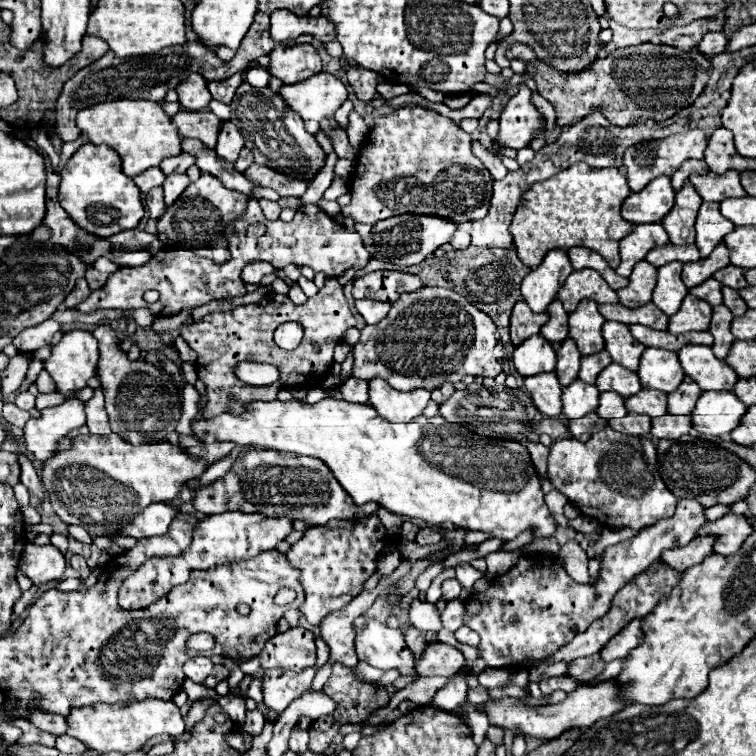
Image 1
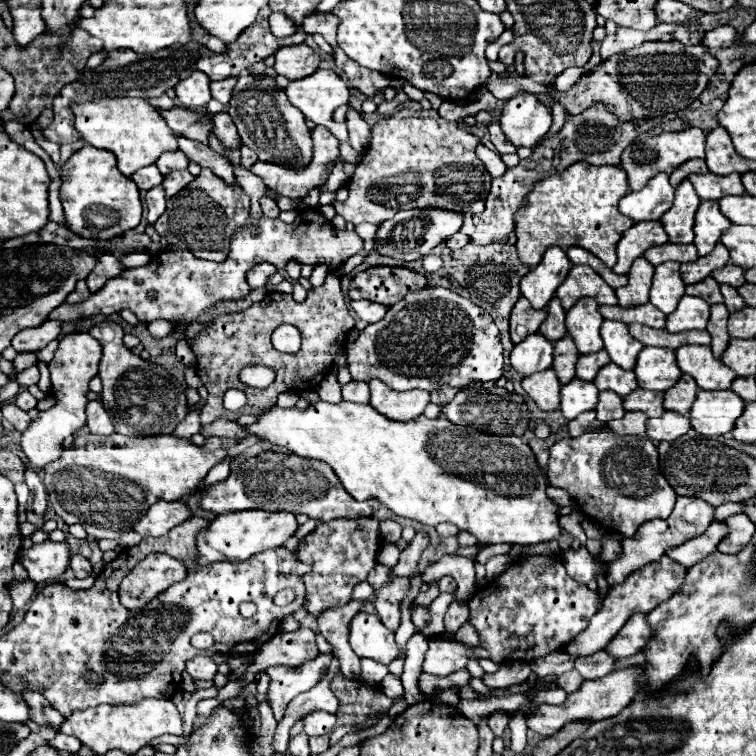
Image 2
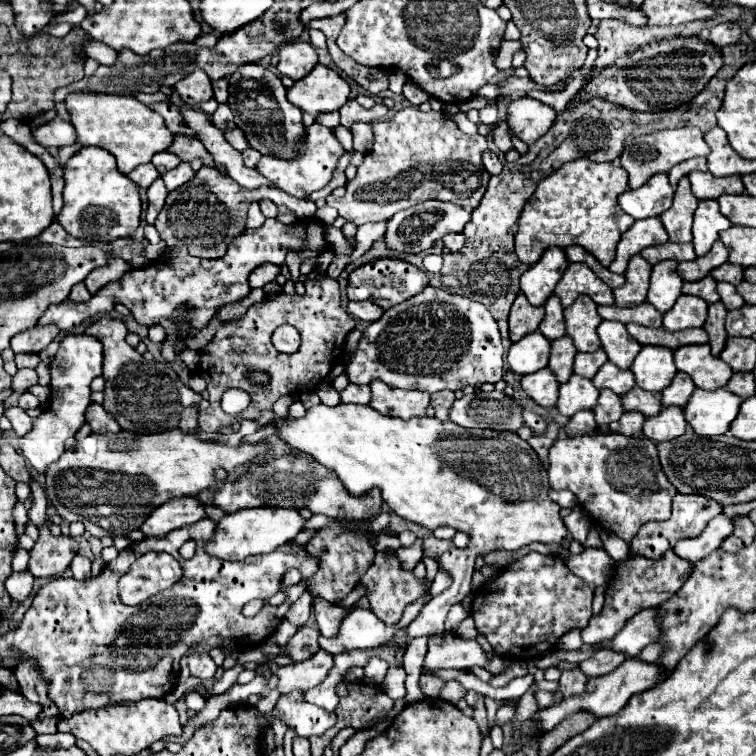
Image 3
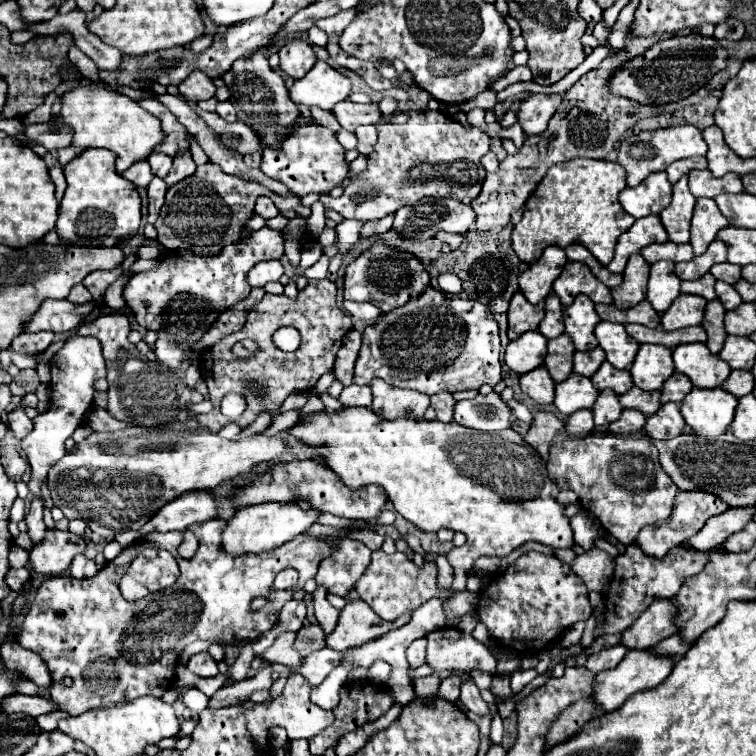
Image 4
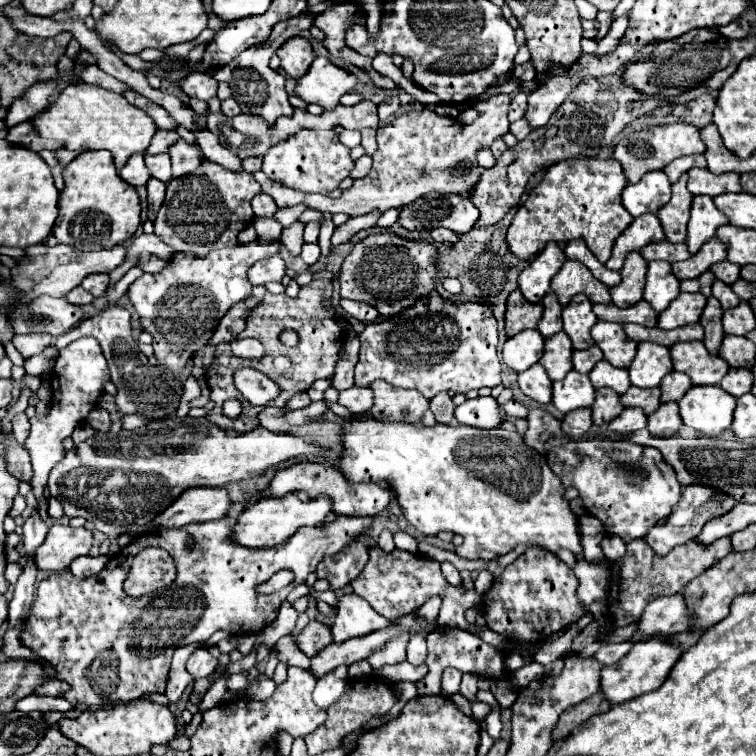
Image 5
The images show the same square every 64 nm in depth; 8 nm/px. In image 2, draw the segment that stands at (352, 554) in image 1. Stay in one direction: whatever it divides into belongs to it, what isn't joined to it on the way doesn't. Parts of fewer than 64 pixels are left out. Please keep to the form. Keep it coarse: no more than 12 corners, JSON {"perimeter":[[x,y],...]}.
{"perimeter":[[376,518],[322,522],[298,545],[306,608],[350,602],[376,566]]}

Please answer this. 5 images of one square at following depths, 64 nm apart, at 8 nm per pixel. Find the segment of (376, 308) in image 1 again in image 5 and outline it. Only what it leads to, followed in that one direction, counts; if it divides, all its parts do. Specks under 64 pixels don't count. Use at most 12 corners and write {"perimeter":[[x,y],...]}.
{"perimeter":[[340,300],[348,316],[374,322],[376,308],[354,300]]}

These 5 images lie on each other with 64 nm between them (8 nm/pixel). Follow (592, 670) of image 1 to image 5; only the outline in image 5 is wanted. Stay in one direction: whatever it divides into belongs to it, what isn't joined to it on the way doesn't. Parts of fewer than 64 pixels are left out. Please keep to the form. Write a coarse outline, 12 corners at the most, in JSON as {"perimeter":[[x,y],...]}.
{"perimeter":[[632,640],[602,646],[594,656],[614,664],[634,646]]}

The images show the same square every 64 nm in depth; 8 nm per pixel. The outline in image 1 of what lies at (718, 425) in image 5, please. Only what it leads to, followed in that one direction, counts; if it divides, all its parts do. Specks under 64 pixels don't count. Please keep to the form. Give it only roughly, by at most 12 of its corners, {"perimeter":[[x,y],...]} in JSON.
{"perimeter":[[702,392],[692,426],[722,436],[746,406],[734,392]]}

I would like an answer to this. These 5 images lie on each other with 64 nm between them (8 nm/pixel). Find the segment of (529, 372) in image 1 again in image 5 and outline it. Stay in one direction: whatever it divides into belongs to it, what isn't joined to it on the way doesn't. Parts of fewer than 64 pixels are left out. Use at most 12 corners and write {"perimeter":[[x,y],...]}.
{"perimeter":[[524,330],[506,340],[508,368],[522,372],[540,360],[544,338]]}

